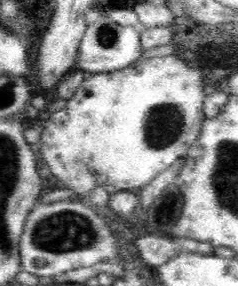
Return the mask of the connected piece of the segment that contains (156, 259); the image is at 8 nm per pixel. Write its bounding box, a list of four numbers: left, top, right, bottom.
[133,235,214,269]

